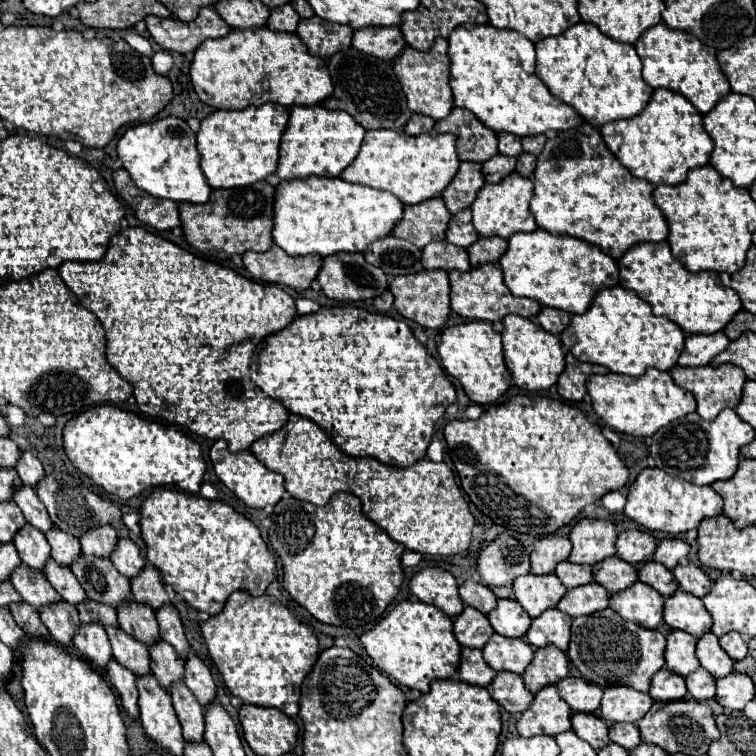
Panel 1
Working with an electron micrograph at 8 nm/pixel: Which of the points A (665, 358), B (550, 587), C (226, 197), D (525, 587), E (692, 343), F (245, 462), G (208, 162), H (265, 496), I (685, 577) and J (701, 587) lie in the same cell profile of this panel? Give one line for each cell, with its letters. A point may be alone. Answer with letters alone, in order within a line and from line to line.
A
B D
C
E
F H
G
I J

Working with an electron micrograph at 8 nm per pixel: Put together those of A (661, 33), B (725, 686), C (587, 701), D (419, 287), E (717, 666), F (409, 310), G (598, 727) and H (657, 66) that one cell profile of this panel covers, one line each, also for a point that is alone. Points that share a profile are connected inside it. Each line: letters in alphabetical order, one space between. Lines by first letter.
A H
B
C
D F
E
G

